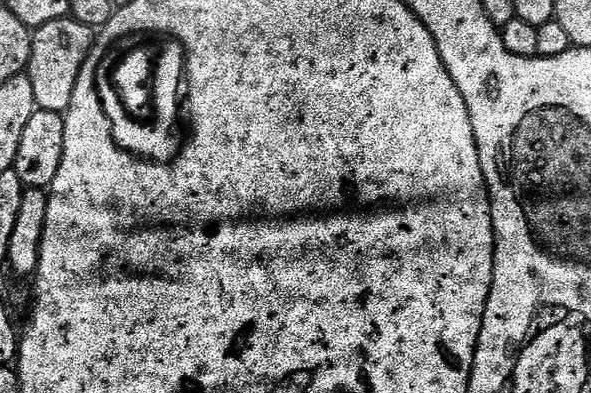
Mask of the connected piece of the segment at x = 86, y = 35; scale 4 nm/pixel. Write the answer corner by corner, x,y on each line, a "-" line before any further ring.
64,17
49,21
34,32
31,40
31,60
26,74
33,81
33,93
37,96
37,105
41,111
65,113
73,101
73,89
87,64
87,54
95,43
96,32
81,21

